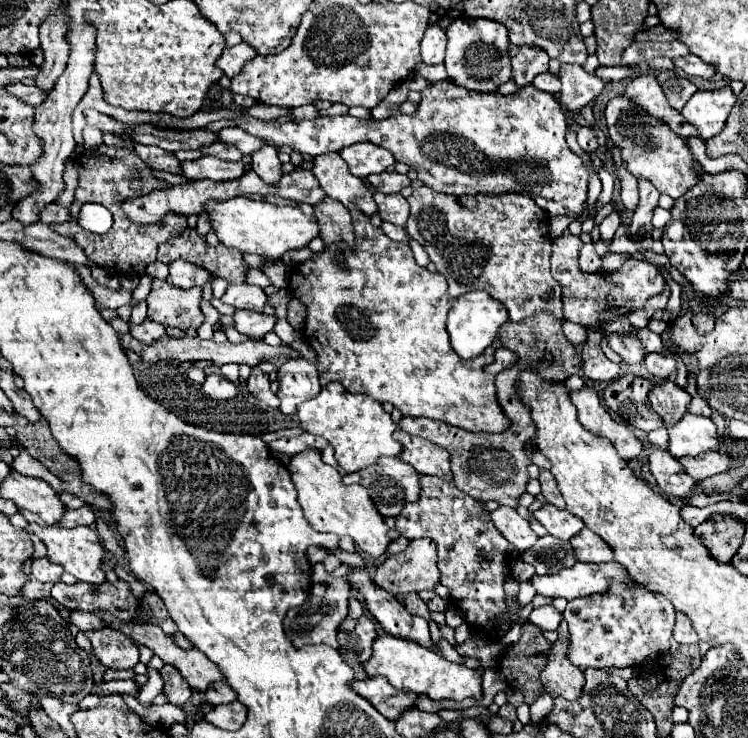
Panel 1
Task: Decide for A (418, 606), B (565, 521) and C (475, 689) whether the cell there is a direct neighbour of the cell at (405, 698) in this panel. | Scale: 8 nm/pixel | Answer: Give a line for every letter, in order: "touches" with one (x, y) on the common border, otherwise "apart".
A: apart
B: apart
C: touches (393, 685)

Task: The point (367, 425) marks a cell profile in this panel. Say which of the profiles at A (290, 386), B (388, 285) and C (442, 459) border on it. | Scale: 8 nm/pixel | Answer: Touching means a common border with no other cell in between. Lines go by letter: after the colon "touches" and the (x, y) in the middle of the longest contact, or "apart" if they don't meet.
A: touches (306, 401)
B: touches (352, 392)
C: touches (398, 442)

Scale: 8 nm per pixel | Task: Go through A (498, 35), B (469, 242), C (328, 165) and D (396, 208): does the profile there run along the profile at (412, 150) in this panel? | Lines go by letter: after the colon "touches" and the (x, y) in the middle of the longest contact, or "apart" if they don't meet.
A: touches (474, 90)
B: touches (491, 195)
C: touches (325, 153)
D: apart

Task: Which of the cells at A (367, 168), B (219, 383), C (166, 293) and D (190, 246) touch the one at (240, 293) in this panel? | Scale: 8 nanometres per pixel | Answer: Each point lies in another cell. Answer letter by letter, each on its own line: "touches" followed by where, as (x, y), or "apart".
A: apart
B: apart
C: apart
D: touches (236, 283)

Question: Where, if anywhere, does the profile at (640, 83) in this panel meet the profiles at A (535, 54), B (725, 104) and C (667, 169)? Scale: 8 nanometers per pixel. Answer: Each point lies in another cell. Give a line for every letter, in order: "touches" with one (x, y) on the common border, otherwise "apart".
A: apart
B: touches (690, 123)
C: touches (654, 116)

